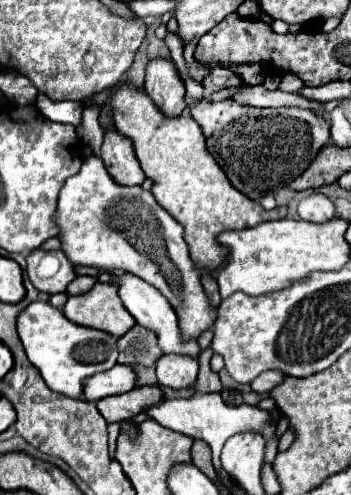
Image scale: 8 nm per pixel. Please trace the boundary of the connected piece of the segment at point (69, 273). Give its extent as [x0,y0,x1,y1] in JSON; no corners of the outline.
[26,250,76,294]

